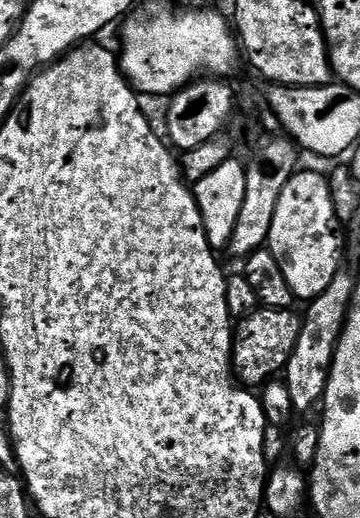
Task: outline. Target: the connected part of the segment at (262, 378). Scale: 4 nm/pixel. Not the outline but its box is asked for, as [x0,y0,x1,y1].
[233,306,303,389]

